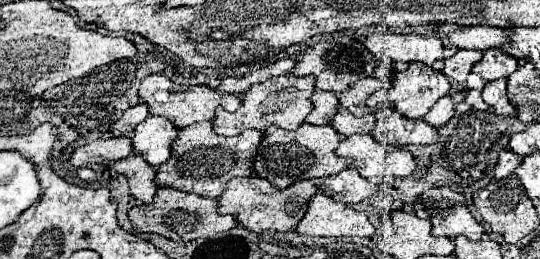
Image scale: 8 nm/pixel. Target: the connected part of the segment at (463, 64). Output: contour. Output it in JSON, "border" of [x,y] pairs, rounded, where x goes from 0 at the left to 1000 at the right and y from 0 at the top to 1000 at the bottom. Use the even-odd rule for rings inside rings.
{"border":[[[846,193],[843,216],[835,216],[835,224],[824,232],[824,255],[820,255],[817,278],[828,301],[846,309],[850,324],[857,324],[861,301],[865,301],[865,286],[872,278],[872,255],[880,239],[887,239],[891,216],[894,216],[894,201],[887,201],[887,193]]]}

